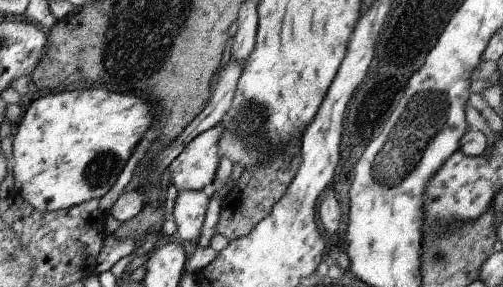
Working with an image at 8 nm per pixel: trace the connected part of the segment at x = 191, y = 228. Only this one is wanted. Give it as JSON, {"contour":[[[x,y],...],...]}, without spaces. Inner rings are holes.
{"contour":[[[208,190],[178,192],[171,218],[177,225],[175,236],[179,237],[183,243],[185,240],[191,240],[197,244],[209,199]]]}

